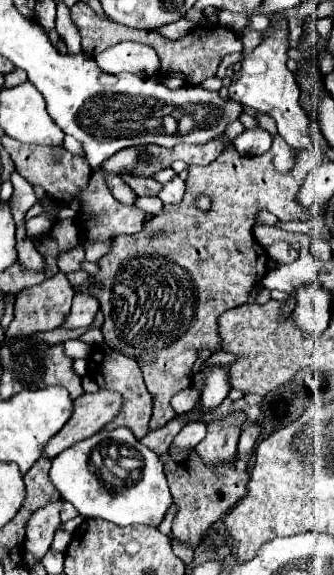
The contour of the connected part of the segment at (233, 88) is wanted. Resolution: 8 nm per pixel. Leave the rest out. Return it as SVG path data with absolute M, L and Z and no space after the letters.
M281 24L275 34L267 40L263 40L251 54L247 54L241 60L241 78L235 80L229 86L229 96L245 106L251 106L259 112L267 112L275 118L277 122L277 132L285 138L285 142L291 148L299 148L299 150L311 150L313 142L311 142L311 120L309 114L303 110L303 106L299 104L299 86L295 80L295 74L285 66L287 62L287 24Z

